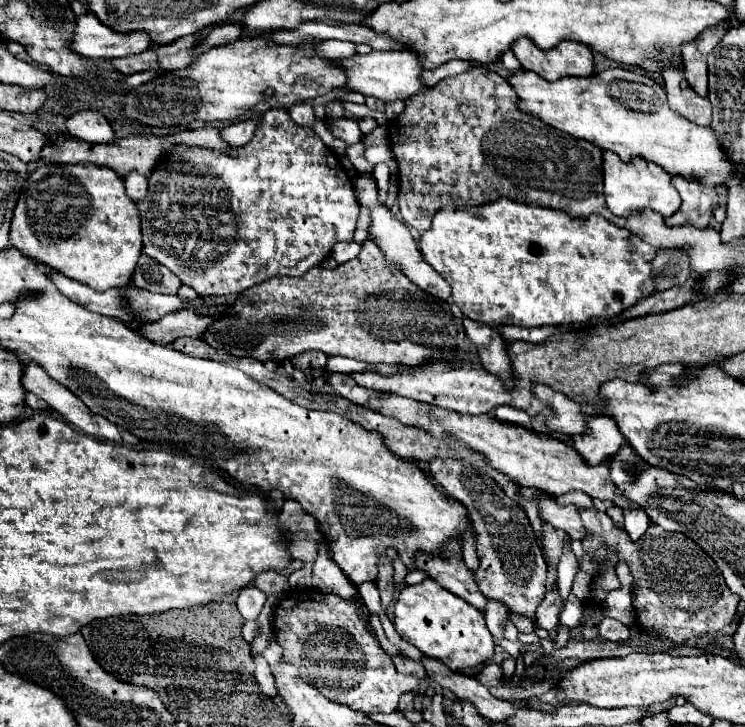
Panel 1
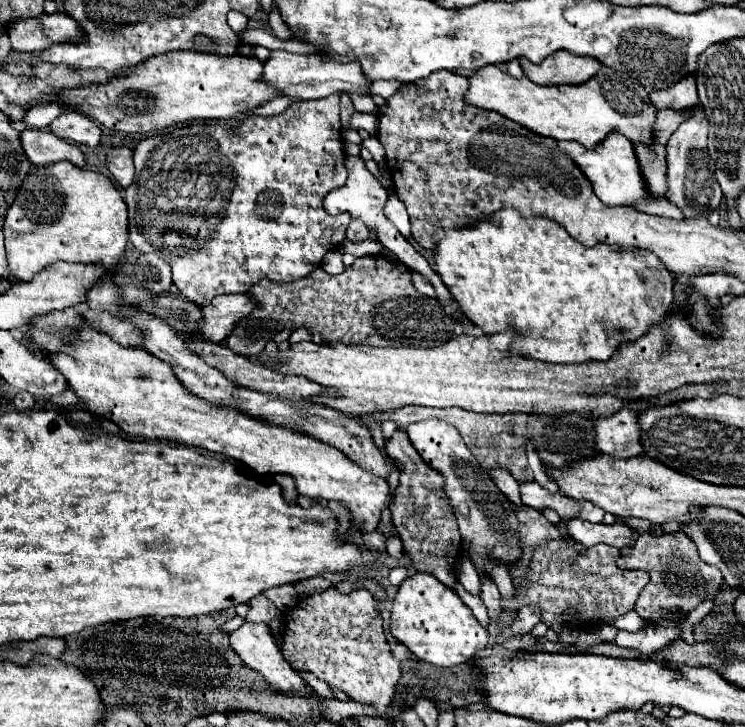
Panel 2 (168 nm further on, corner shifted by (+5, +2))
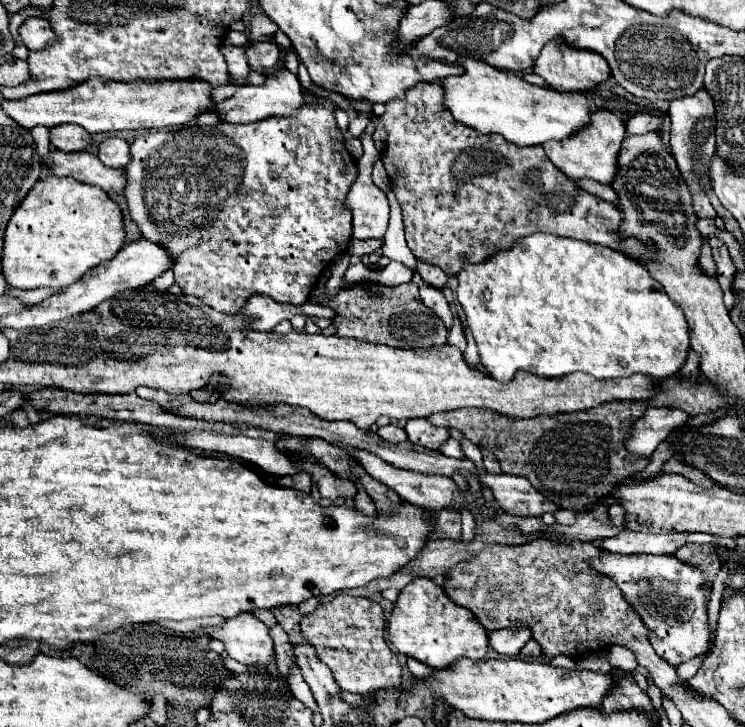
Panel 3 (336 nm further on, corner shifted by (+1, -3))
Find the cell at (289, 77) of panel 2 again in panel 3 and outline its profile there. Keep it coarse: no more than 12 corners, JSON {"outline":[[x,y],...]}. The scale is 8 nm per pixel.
{"outline":[[287,68],[241,86],[215,114],[229,124],[289,116],[303,88]]}

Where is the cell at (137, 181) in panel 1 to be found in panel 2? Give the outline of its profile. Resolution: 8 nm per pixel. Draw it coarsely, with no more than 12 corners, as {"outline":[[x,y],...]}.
{"outline":[[127,147],[107,151],[109,173],[125,189],[133,181],[133,157]]}

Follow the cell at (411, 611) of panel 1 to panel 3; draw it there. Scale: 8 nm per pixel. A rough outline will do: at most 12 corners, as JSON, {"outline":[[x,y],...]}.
{"outline":[[415,578],[389,616],[389,640],[435,670],[483,660],[471,610]]}

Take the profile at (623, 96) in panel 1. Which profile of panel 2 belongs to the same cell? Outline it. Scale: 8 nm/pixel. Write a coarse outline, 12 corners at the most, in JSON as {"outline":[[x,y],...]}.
{"outline":[[497,65],[467,103],[595,149],[613,131],[651,145],[655,105],[611,73],[537,85]]}

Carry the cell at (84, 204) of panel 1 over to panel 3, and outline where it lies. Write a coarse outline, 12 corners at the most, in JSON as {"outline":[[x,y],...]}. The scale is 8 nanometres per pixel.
{"outline":[[41,178],[11,216],[19,290],[71,286],[125,244],[97,186]]}

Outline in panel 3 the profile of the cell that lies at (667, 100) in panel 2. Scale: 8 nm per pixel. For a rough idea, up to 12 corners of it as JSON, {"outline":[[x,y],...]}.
{"outline":[[655,110],[625,122],[627,136],[647,134],[661,124]]}

